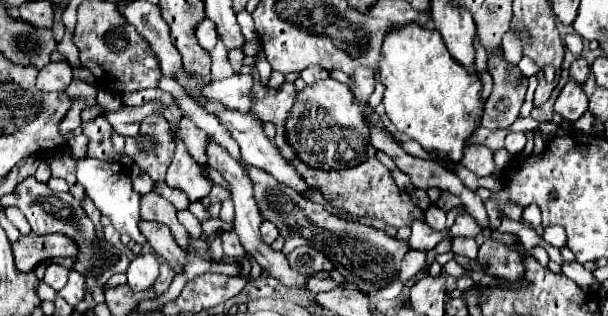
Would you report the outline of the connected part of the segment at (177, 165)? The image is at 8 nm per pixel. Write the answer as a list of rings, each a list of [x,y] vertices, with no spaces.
[[[180,136],[176,138],[176,152],[174,152],[172,164],[168,166],[166,184],[172,186],[172,188],[184,190],[190,202],[204,198],[212,188],[212,182],[206,176],[206,166],[198,164],[186,152],[186,144]]]

